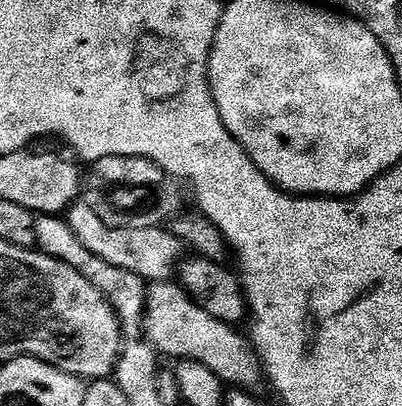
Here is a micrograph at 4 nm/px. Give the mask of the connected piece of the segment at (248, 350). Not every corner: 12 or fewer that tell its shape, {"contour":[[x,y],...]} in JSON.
{"contour":[[176,281],[148,287],[148,342],[232,389],[262,383],[251,342]]}

